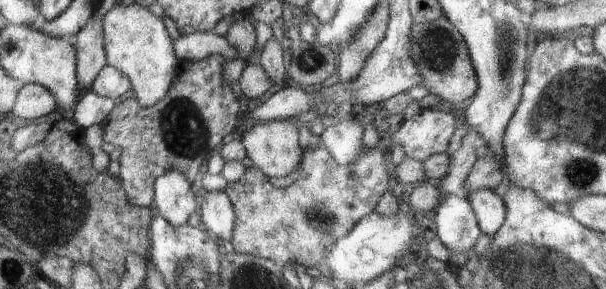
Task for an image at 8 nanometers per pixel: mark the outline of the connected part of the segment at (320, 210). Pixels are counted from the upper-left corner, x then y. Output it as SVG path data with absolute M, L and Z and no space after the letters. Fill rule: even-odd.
M322 145L308 146L303 150L300 177L286 188L274 188L256 167L246 169L238 182L228 183L224 189L235 214L235 226L230 240L234 251L272 260L280 267L288 267L292 262L308 268L322 264L324 252L330 244L344 238L364 216L375 212L380 198L388 190L387 173L390 169L378 146L372 150L362 150L355 166L346 168L340 166Z

